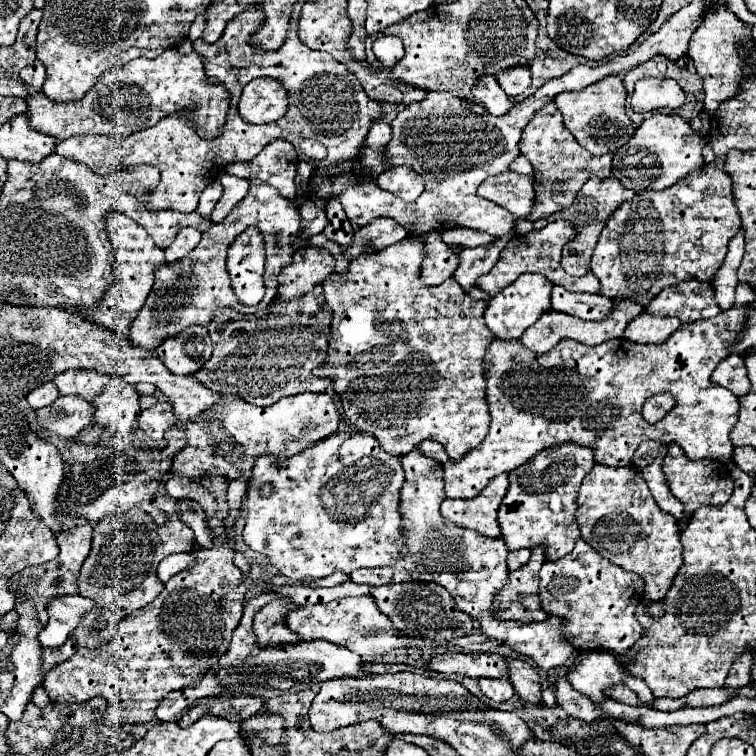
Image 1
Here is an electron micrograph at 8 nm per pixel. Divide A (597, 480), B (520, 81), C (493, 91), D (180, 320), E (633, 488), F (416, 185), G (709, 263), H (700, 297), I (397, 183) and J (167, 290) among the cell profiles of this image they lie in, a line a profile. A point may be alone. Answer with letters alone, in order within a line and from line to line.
A E
B
C
D J
F I
G
H

